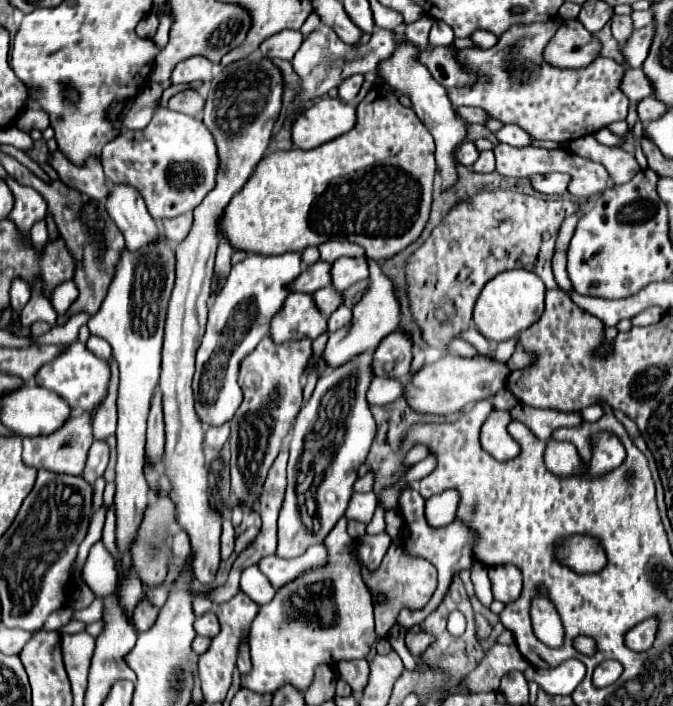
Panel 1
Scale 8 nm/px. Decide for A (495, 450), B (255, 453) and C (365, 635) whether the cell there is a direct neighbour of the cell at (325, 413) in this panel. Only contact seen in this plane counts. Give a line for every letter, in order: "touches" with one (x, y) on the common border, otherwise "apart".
A: apart
B: touches (294, 420)
C: touches (332, 529)

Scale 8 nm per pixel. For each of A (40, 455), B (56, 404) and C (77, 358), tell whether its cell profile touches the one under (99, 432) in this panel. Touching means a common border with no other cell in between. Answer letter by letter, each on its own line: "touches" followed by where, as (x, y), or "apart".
A: touches (91, 430)
B: apart
C: touches (108, 384)

